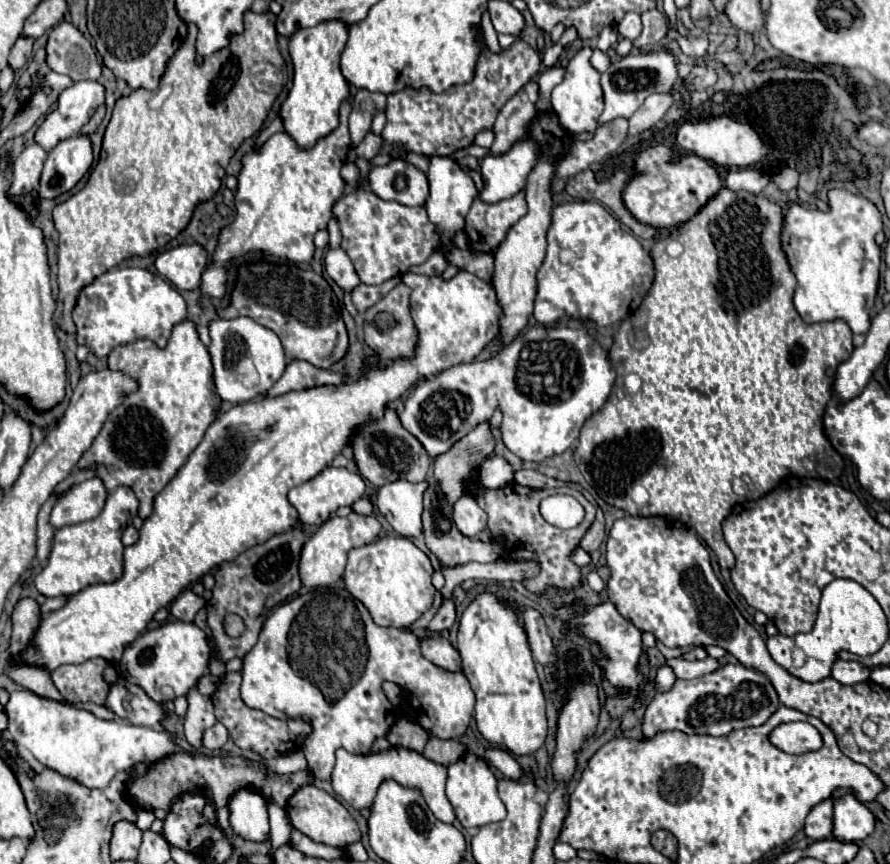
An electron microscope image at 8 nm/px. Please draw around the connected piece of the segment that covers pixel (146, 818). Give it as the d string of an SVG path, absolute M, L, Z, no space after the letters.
M139 810L139 816L137 816L137 822L135 822L135 824L137 824L137 828L139 828L141 832L145 832L145 830L151 828L153 820L155 820L155 816L153 816L151 810Z

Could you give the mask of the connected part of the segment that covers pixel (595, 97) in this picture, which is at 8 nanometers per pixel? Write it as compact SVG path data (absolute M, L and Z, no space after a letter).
M591 48L579 50L565 66L563 82L557 84L551 92L551 106L557 112L561 124L571 134L579 134L583 130L595 130L597 118L603 112L603 90L599 84L599 72L591 66L589 58L591 58Z

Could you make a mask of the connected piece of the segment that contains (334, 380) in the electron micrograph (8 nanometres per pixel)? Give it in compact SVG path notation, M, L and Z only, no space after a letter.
M293 360L287 364L283 376L273 384L273 388L267 394L281 396L291 390L305 390L305 388L313 388L313 386L343 384L343 382L345 382L345 378L341 374L315 368L313 364L303 362L303 360Z

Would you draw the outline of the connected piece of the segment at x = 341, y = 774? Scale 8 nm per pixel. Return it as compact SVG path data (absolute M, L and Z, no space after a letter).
M391 746L389 750L371 752L371 754L351 754L343 748L337 750L337 764L335 764L335 770L331 776L331 784L333 784L333 790L337 792L337 796L341 796L355 810L371 808L377 788L385 780L395 780L401 786L417 788L421 792L421 796L425 796L425 802L431 808L431 812L435 814L435 818L439 818L441 822L449 822L449 824L455 820L453 806L445 794L445 784L447 784L445 766L431 762L423 754L409 750L409 748L401 748L401 746Z

